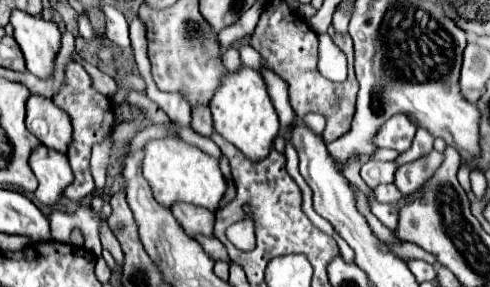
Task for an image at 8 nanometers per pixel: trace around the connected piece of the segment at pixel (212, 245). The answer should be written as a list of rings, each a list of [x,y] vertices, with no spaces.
[[[196,234],[194,236],[194,240],[198,240],[200,242],[200,246],[208,252],[208,254],[212,254],[212,258],[214,260],[230,260],[228,258],[228,254],[226,254],[226,248],[224,248],[224,244],[220,242],[220,240],[216,240],[214,236],[202,236],[202,234]]]

